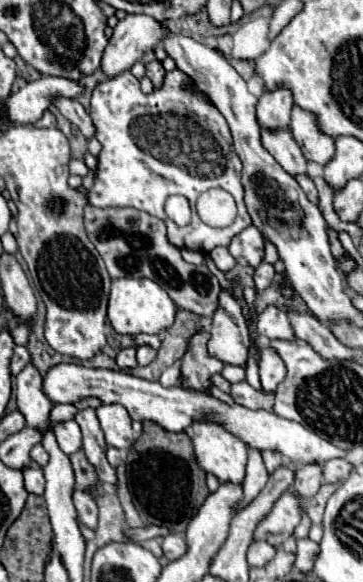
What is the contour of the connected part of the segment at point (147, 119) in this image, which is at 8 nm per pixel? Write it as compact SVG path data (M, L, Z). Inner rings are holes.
M127 70L101 82L91 96L89 116L95 124L95 138L101 142L101 166L97 164L89 204L95 208L131 206L145 210L167 224L167 238L177 248L209 254L215 246L229 246L231 238L251 224L243 200L241 160L235 154L231 130L223 114L181 70L165 74L161 88L143 94L137 78ZM209 188L227 190L237 202L237 218L227 228L213 228L201 222L195 210L199 194ZM183 194L191 202L191 222L177 226L167 218L163 206L167 196Z

